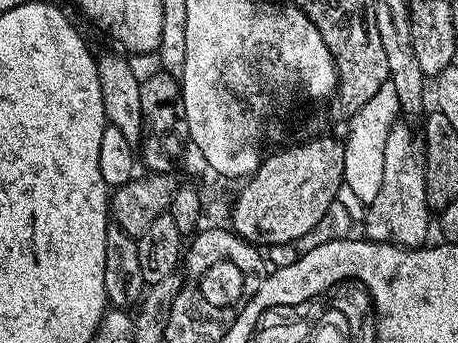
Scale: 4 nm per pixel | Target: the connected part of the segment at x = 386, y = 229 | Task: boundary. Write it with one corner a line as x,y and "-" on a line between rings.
396,123
389,130
389,138
385,138
384,169
382,171
381,190
377,193
371,204
366,205
366,216
361,221
362,235
369,240
376,240
378,244
397,244
400,248
421,248
428,243
427,235
433,232
433,213
425,202
425,174
421,148
415,145
417,136
403,125

